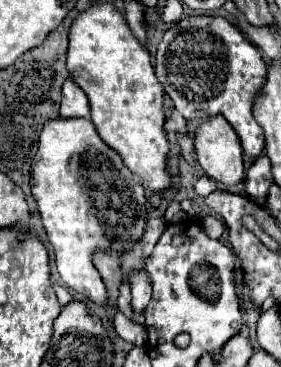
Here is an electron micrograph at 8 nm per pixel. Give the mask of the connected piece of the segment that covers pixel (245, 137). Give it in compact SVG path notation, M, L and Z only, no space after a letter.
M191 16L169 28L159 42L155 74L165 92L173 98L175 110L185 118L207 120L211 116L225 116L225 120L239 134L243 152L257 158L263 150L263 130L253 120L251 102L253 88L261 84L265 62L257 46L253 46L233 24L221 16Z

